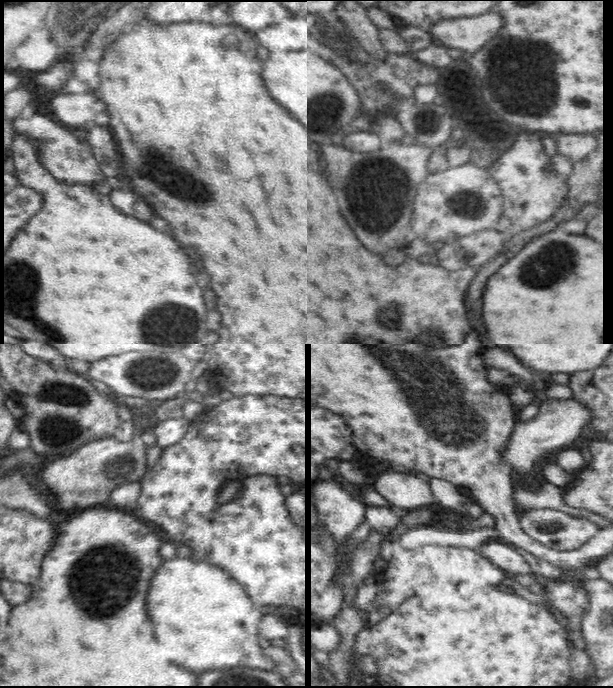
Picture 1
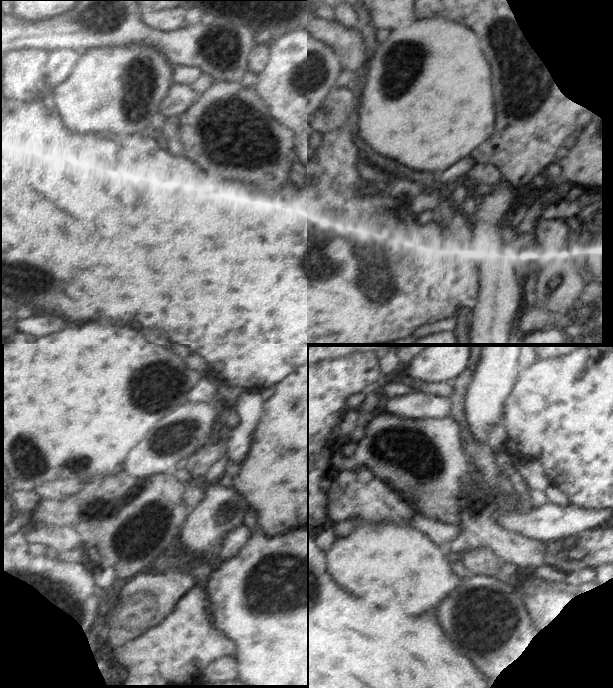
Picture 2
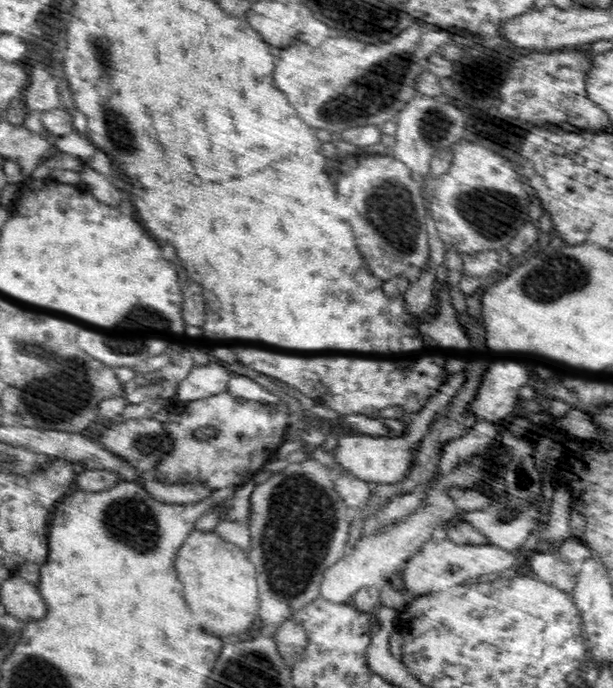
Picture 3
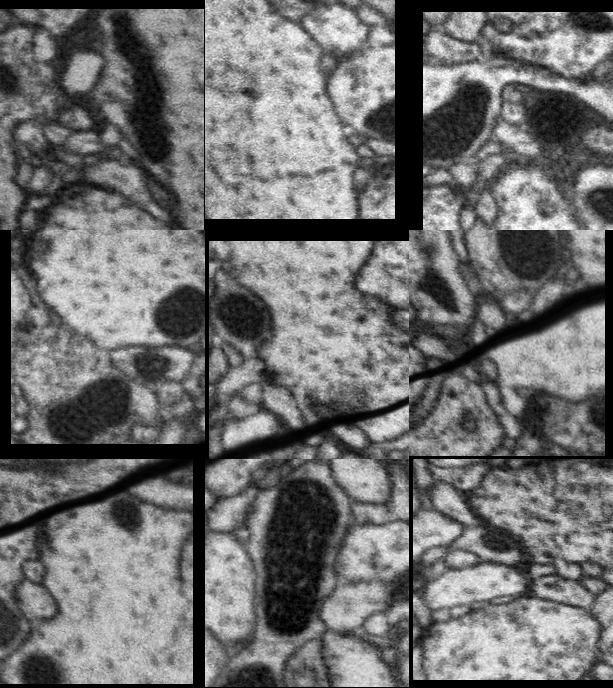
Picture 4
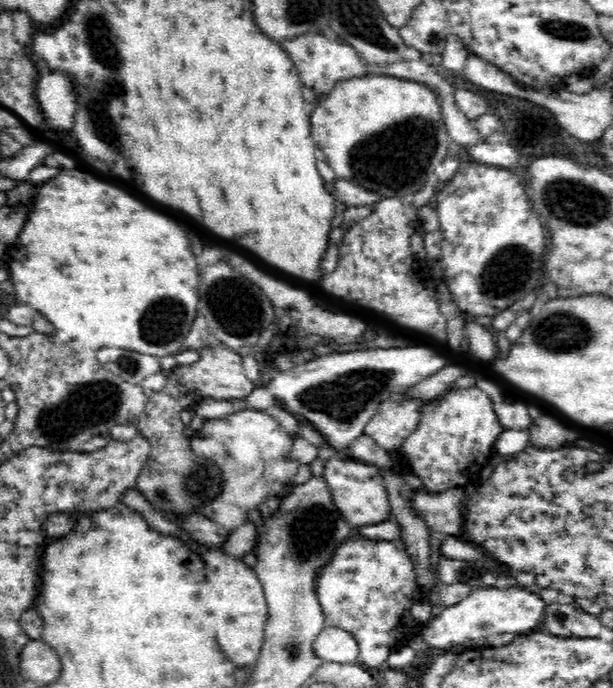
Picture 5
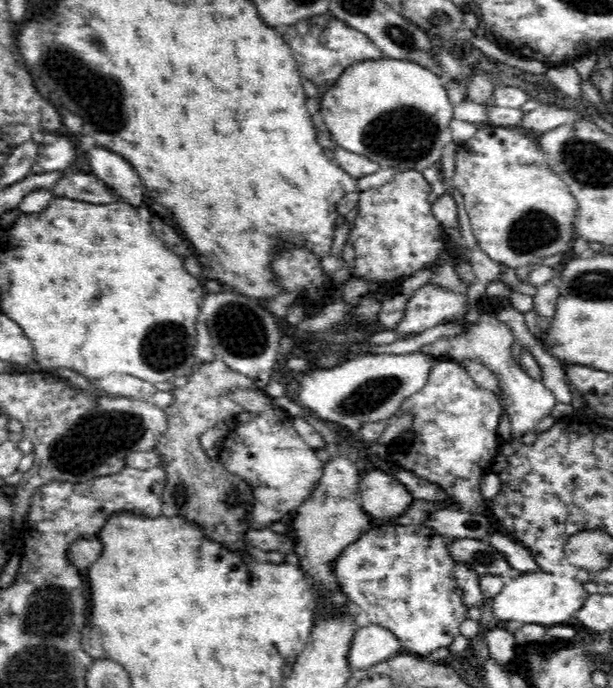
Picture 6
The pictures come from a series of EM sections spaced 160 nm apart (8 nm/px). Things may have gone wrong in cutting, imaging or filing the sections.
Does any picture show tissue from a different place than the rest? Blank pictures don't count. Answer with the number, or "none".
none

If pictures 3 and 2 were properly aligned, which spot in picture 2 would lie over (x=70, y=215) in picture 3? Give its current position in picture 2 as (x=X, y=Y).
(x=16, y=356)

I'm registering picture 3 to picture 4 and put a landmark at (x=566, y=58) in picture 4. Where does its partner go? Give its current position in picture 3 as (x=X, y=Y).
(x=501, y=13)

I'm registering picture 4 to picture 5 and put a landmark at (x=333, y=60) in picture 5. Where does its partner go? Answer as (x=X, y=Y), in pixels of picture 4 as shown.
(x=356, y=29)

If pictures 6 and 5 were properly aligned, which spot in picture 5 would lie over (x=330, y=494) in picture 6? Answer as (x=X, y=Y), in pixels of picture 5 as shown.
(x=303, y=488)

